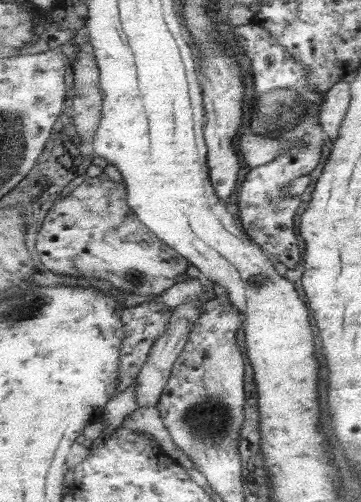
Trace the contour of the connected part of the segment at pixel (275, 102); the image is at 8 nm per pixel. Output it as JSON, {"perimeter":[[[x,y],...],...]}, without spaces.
{"perimeter":[[[251,22],[244,26],[233,26],[231,33],[233,41],[237,41],[237,49],[251,62],[254,83],[251,115],[257,115],[251,131],[275,139],[290,139],[294,143],[267,165],[249,169],[235,201],[238,207],[236,213],[242,221],[244,232],[252,240],[276,261],[295,269],[301,261],[299,235],[295,231],[301,199],[299,196],[290,196],[287,188],[290,188],[292,181],[311,173],[321,163],[327,135],[320,122],[320,109],[326,93],[310,86],[307,77],[309,71],[305,65],[295,61],[287,48],[263,24]]]}

